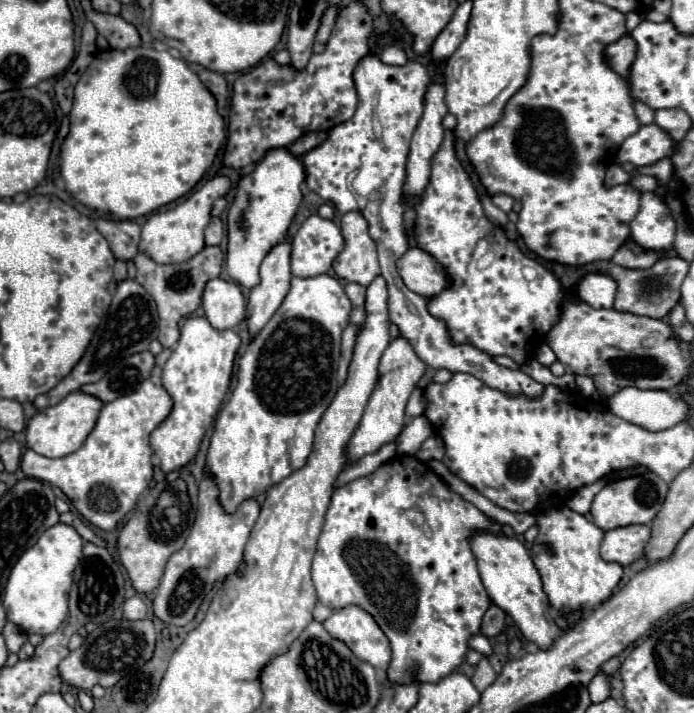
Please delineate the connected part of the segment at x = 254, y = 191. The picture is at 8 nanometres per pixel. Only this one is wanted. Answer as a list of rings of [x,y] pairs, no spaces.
[[[285,147],[271,149],[263,161],[259,161],[251,173],[237,181],[237,195],[227,215],[227,273],[243,287],[253,289],[259,283],[259,265],[273,245],[277,245],[301,203],[301,181],[305,179],[303,163],[293,157]]]

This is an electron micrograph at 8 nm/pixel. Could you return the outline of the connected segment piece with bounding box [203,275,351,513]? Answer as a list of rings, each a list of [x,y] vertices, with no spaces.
[[[331,275],[317,277],[291,277],[291,289],[283,299],[271,321],[253,337],[245,355],[239,359],[237,387],[231,391],[229,401],[221,407],[215,429],[211,435],[205,475],[215,479],[219,487],[219,503],[227,513],[233,513],[239,503],[267,493],[275,483],[283,481],[291,471],[307,463],[313,447],[315,427],[339,389],[335,367],[339,361],[341,333],[349,325],[351,301],[347,299],[339,279]]]

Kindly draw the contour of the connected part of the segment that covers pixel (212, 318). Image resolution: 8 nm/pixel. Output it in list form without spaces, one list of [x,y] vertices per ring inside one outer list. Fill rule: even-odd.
[[[213,279],[203,293],[205,317],[215,329],[235,329],[247,315],[247,303],[237,283]]]

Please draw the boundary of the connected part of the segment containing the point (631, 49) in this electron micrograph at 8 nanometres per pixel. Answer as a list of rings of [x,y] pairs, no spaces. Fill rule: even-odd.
[[[631,35],[621,37],[619,41],[611,43],[605,49],[605,59],[607,59],[609,67],[613,71],[617,71],[623,79],[629,79],[629,71],[635,61],[635,55],[637,55],[637,43],[635,43],[635,39],[631,39]]]

